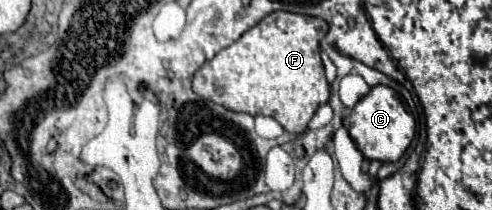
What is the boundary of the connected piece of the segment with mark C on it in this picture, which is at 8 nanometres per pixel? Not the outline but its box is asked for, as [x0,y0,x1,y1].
[343,85,415,163]

